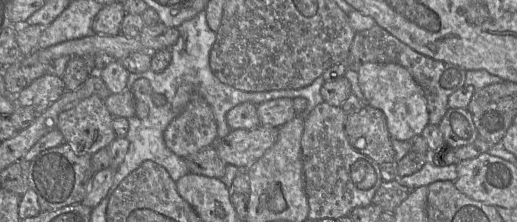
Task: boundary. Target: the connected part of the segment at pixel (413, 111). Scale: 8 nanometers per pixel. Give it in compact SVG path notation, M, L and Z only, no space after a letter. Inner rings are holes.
M364 63L358 70L358 84L367 105L385 115L392 139L409 141L414 136L422 135L423 129L429 124L427 101L422 88L406 68L394 63Z

